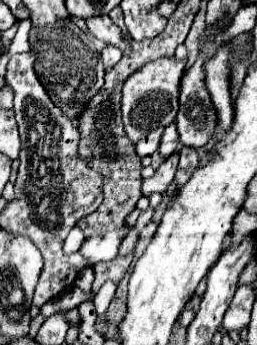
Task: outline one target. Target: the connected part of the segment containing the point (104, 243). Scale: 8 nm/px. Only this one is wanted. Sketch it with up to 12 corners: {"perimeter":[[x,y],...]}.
{"perimeter":[[127,232],[93,236],[81,246],[81,256],[91,264],[117,256]]}

